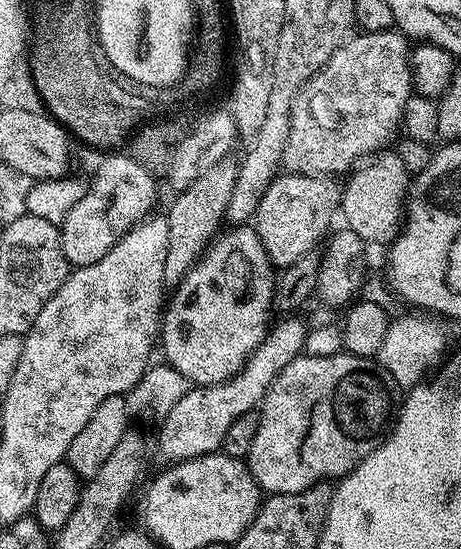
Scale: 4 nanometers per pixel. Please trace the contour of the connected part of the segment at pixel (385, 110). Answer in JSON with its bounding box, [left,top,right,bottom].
[283,28,413,178]

